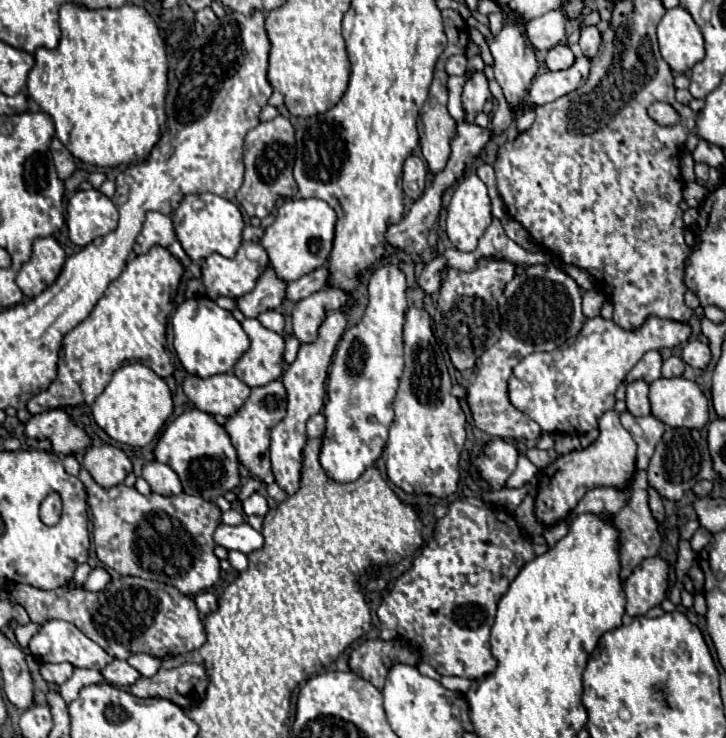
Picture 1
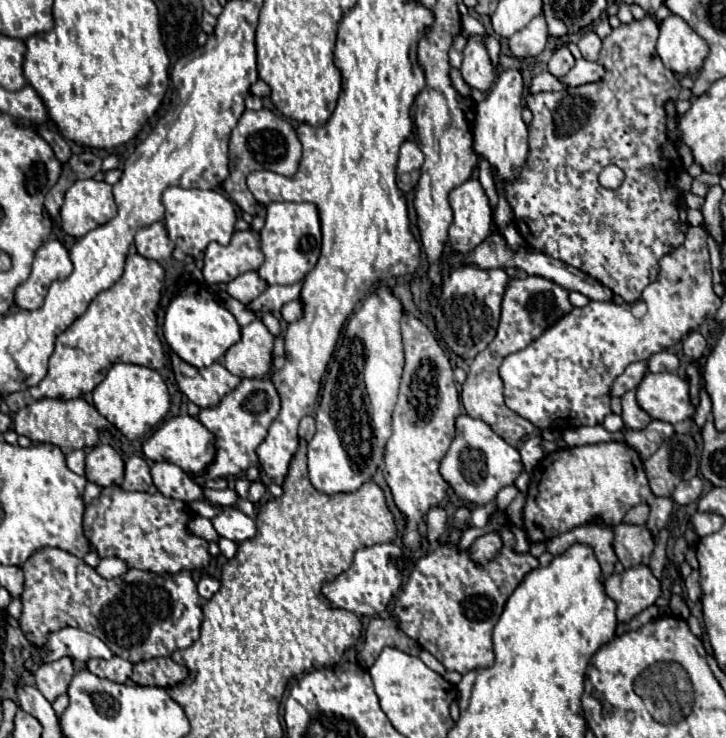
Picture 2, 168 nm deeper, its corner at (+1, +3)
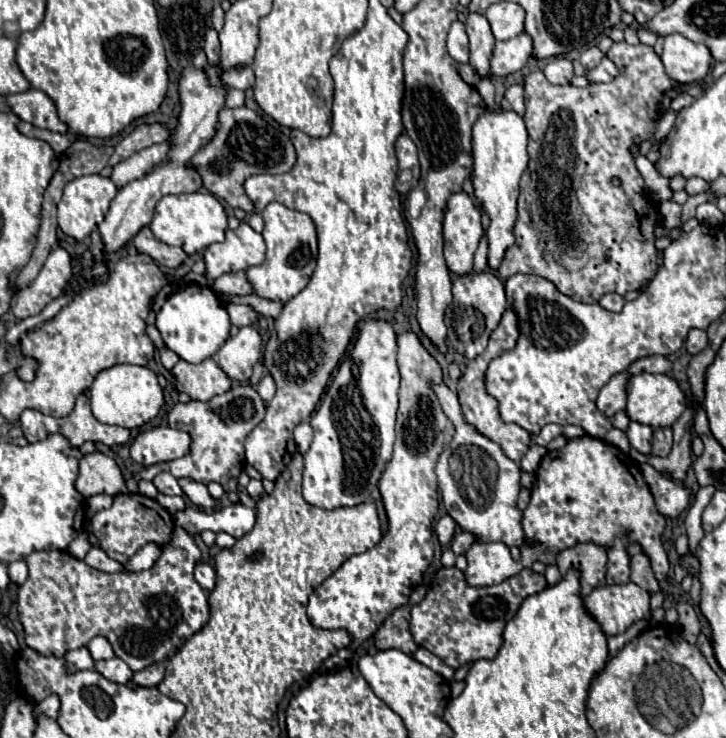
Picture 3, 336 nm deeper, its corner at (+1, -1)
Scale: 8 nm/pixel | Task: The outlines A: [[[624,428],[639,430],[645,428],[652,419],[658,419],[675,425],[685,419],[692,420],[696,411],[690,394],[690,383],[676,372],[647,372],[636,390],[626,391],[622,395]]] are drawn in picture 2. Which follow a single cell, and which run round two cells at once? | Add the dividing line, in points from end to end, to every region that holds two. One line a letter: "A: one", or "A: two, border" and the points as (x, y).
A: two, border (636, 390), (635, 396), (638, 404), (652, 418)

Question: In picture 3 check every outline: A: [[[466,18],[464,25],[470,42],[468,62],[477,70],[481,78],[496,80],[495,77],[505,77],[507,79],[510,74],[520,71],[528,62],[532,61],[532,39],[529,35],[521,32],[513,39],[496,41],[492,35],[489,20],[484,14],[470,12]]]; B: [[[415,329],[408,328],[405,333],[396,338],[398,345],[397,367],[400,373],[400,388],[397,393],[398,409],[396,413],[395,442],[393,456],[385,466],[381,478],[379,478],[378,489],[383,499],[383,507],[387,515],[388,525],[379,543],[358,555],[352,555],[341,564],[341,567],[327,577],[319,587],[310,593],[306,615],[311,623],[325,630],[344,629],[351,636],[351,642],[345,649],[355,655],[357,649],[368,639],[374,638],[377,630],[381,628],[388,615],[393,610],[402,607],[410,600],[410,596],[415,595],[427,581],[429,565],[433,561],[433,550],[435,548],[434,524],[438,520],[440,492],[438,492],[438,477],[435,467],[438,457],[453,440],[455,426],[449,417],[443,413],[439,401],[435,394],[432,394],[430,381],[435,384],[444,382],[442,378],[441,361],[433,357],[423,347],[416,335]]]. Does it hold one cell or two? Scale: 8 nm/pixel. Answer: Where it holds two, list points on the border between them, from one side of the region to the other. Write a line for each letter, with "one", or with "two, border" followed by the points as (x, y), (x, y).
A: two, border (496, 41), (487, 63), (490, 77)
B: one

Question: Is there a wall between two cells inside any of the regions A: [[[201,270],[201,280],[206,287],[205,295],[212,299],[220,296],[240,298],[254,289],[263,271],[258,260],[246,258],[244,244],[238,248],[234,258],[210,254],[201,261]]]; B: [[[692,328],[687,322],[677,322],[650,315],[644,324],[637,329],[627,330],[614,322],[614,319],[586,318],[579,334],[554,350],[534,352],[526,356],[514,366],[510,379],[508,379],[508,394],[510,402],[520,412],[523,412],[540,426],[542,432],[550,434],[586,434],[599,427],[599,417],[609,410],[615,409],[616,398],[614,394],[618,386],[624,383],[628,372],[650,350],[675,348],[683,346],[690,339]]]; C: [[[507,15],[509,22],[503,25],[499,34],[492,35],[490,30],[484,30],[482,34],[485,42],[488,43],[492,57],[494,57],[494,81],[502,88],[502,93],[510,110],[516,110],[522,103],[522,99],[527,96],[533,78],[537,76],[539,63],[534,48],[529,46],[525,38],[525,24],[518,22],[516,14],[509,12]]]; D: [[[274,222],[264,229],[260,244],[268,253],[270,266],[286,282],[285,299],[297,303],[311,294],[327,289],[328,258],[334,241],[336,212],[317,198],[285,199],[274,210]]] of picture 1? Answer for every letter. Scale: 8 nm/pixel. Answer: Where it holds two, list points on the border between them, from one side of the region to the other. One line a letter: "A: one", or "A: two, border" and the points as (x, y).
A: one
B: one
C: one
D: two, border (326, 265), (317, 267), (310, 273), (306, 273), (287, 283)

